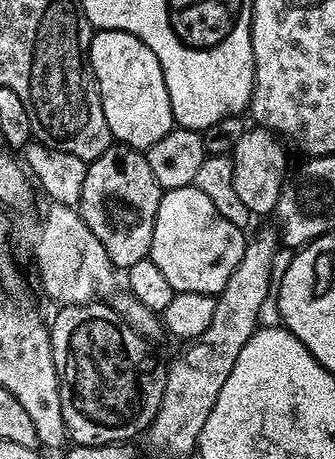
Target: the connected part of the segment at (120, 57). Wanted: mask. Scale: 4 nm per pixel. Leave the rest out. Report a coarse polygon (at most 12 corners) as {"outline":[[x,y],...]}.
{"outline":[[93,32],[88,63],[119,144],[173,129],[162,65],[142,39]]}

